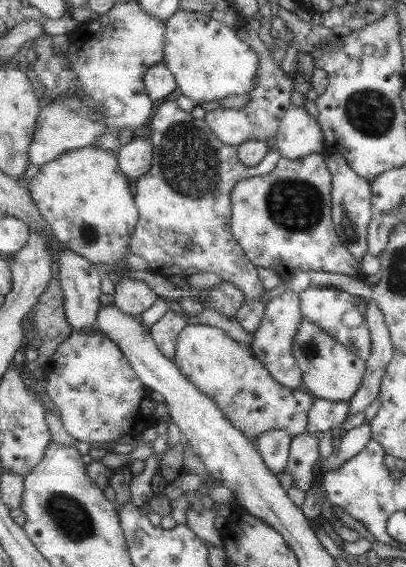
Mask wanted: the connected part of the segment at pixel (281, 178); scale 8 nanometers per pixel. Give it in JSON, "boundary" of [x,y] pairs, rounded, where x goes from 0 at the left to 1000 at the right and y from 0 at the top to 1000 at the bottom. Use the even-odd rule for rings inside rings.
{"boundary":[[[800,270],[764,272],[734,280],[714,280],[692,277],[680,295],[655,310],[611,312],[596,319],[586,319],[569,337],[569,409],[586,432],[599,439],[603,451],[635,473],[650,471],[677,478],[697,496],[712,496],[724,481],[734,478],[810,478],[813,481],[847,481],[847,485],[879,485],[897,492],[892,480],[892,466],[840,430],[833,413],[825,409],[820,390],[815,384],[815,328],[818,310],[800,284]]]}

